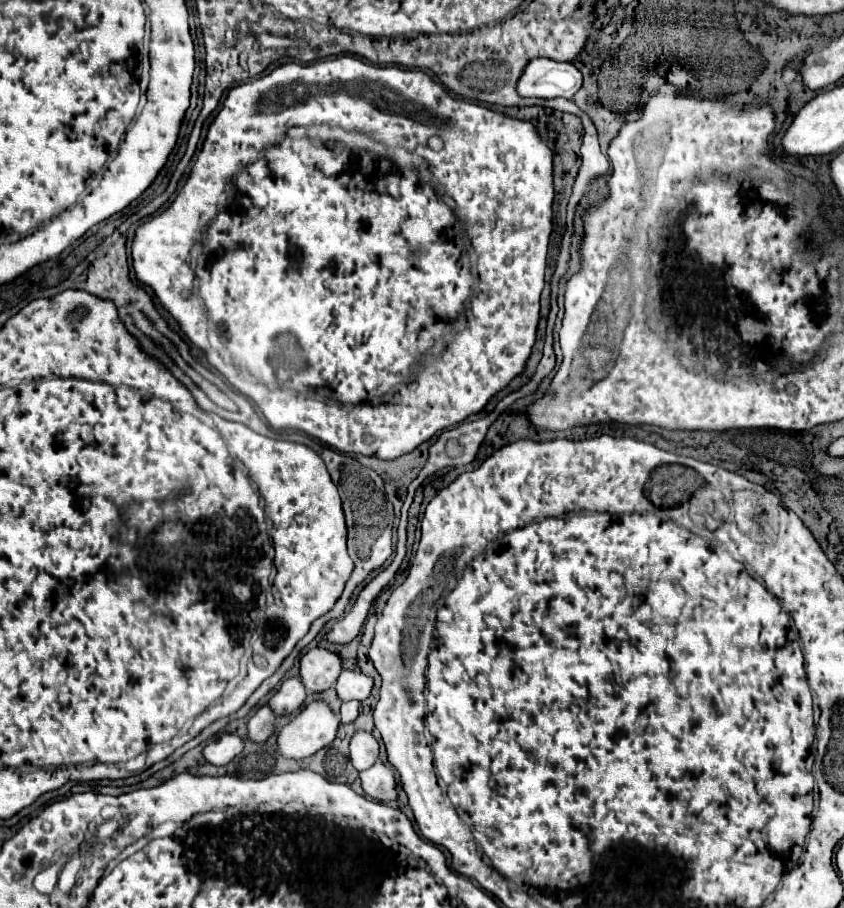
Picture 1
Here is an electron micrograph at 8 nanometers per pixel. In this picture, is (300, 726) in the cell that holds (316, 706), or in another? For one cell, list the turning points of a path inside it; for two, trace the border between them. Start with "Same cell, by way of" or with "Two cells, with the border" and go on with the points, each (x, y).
Same cell, by way of (310, 716)

